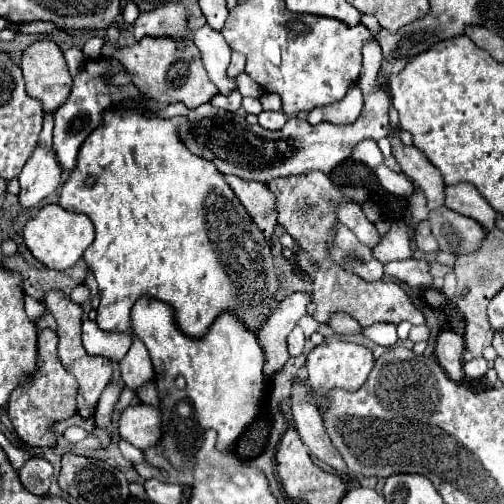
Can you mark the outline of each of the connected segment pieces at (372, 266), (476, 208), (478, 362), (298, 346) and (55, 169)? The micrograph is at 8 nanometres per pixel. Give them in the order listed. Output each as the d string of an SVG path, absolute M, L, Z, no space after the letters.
M343 224L337 226L337 240L333 246L335 248L331 248L331 258L337 264L343 264L343 268L351 270L367 282L377 282L383 278L383 262L379 262L373 256L373 250L361 244Z
M471 184L447 186L445 206L467 218L477 220L487 232L495 228L497 212L491 208L491 204L487 204L487 200L483 200L483 196L479 196L477 188Z
M475 358L471 362L465 362L463 370L465 370L465 376L469 376L469 378L483 378L485 372L489 370L489 366L487 366L485 358Z
M299 326L293 328L293 332L291 332L289 338L287 338L287 344L289 344L289 354L291 354L291 356L299 356L299 354L303 354L305 334L303 334L303 330L301 330Z
M37 144L27 164L23 166L23 172L19 174L21 206L31 208L49 196L61 184L61 172L63 170L59 168L59 160L55 160L51 148Z

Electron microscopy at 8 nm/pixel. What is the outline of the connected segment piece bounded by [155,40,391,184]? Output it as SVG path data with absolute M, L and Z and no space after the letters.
M369 40L363 46L363 74L359 80L359 88L365 96L365 106L357 122L349 126L333 126L329 122L321 122L317 126L309 124L301 118L287 120L285 128L277 132L267 132L259 124L251 126L245 122L243 116L213 108L211 104L201 104L197 110L191 110L183 104L169 104L155 114L159 118L173 118L173 116L185 116L187 122L179 126L179 140L195 156L201 156L205 160L211 160L221 174L235 174L247 180L259 180L267 184L273 178L281 176L293 176L303 174L307 170L321 170L329 174L339 162L349 158L351 148L361 140L381 140L389 134L389 104L391 98L387 92L375 86L375 76L381 66L381 48L375 40Z

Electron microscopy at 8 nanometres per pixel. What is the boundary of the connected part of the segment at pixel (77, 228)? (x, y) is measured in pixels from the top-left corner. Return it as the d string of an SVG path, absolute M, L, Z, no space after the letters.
M59 204L43 206L37 212L37 216L25 224L25 230L23 230L25 246L31 250L31 254L43 266L55 268L55 270L71 268L83 256L83 252L91 246L93 236L95 236L95 228L87 214L75 214L75 212L63 210Z

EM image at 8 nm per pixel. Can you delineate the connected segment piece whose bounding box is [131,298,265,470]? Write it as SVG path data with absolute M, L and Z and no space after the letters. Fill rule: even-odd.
M141 298L131 310L131 326L145 342L153 360L163 428L163 436L157 446L173 468L183 470L193 462L207 430L217 432L215 446L217 450L227 452L233 448L235 440L247 428L247 424L251 424L257 417L263 392L265 356L259 348L255 332L249 332L231 312L221 314L207 336L199 340L187 338L179 328L175 328L175 318L171 314L171 306L165 302ZM177 376L185 378L185 388L181 390L183 396L177 396ZM183 404L189 404L191 412L179 412L177 406Z

